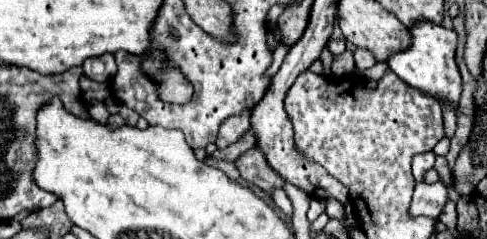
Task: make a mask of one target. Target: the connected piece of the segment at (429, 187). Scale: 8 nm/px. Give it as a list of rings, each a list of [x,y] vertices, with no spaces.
[[[419,182],[415,186],[409,214],[411,216],[439,216],[445,202],[447,202],[447,188],[443,182],[435,182],[435,184]]]

